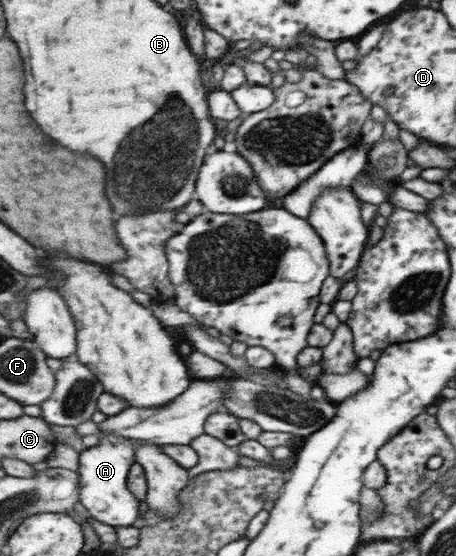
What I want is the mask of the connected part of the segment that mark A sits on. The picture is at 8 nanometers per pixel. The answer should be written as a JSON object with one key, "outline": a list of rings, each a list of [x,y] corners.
{"outline":[[[100,432],[101,442],[80,453],[79,474],[81,480],[81,502],[93,519],[116,527],[131,527],[137,512],[139,502],[129,487],[131,465],[134,464],[135,444],[129,438],[119,434],[103,434]]]}

